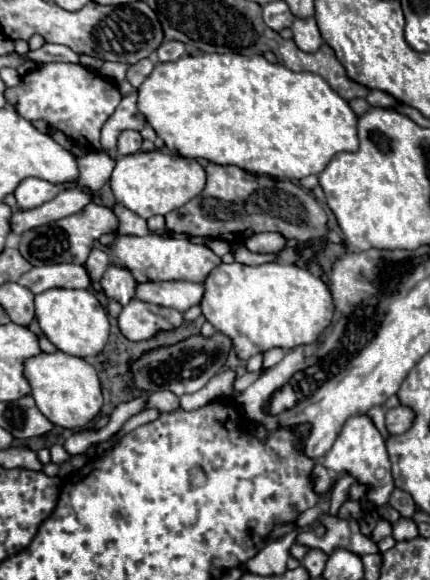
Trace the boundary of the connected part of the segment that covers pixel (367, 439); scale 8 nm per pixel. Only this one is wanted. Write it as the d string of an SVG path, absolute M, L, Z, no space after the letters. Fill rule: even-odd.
M367 413L361 415L353 415L345 421L343 429L339 431L339 437L335 439L333 447L327 451L323 465L327 469L333 469L337 473L349 473L353 475L359 483L371 485L371 491L367 493L369 501L373 501L377 507L387 505L389 495L393 491L393 477L391 477L391 461L385 449L385 439L379 433L379 429L375 427L375 423L371 421L371 417Z

